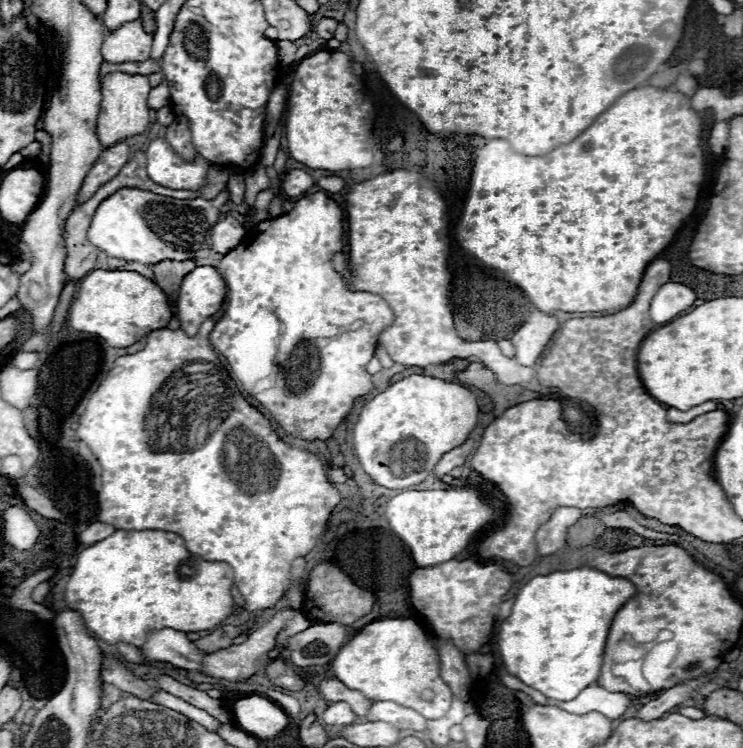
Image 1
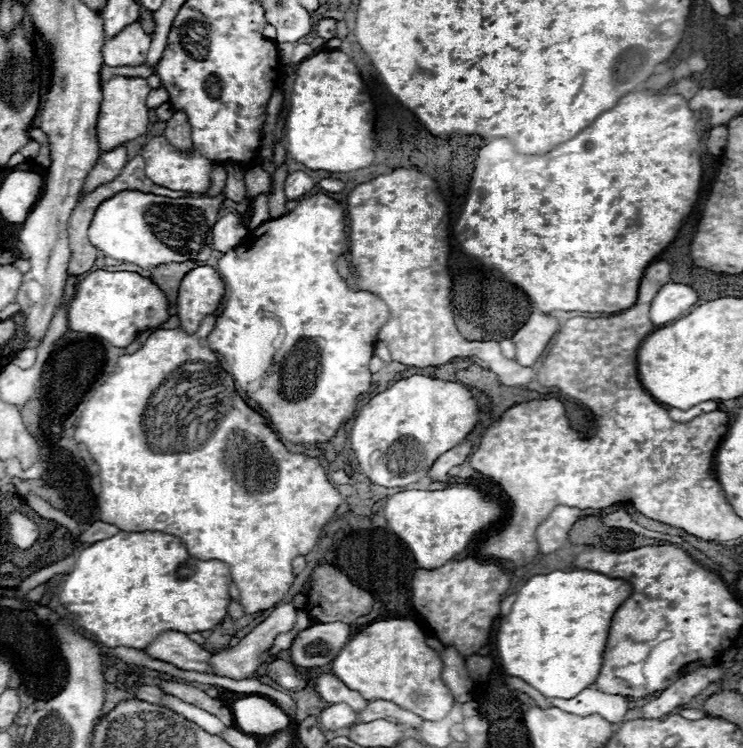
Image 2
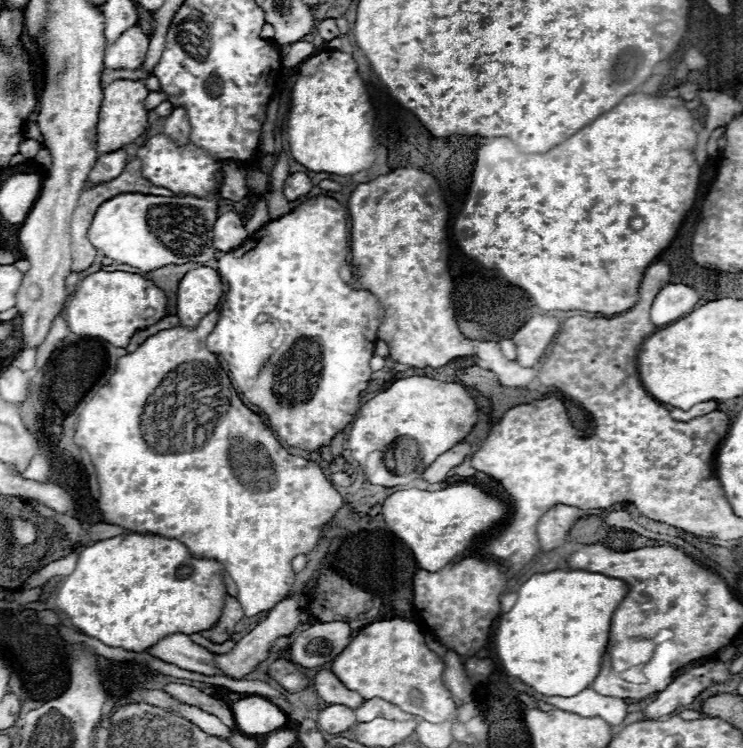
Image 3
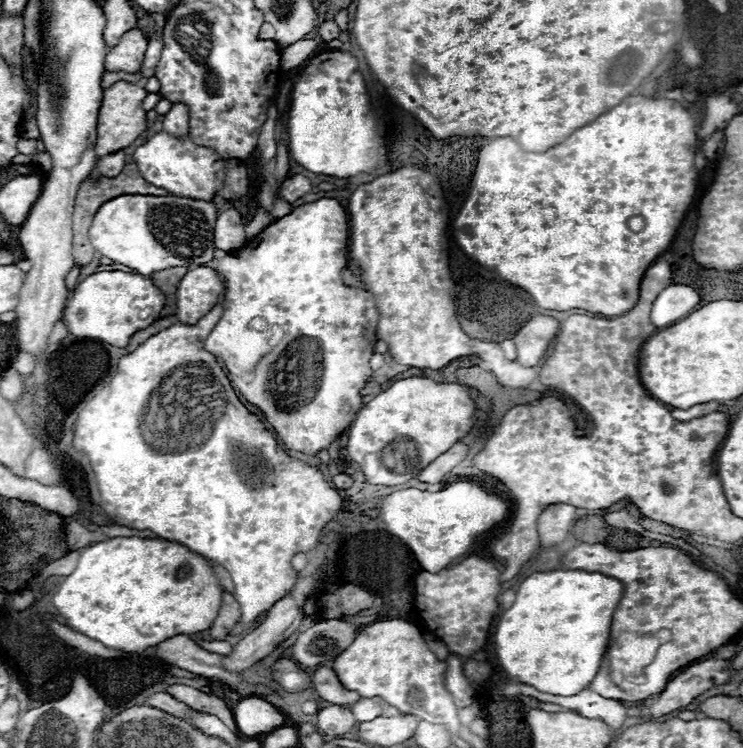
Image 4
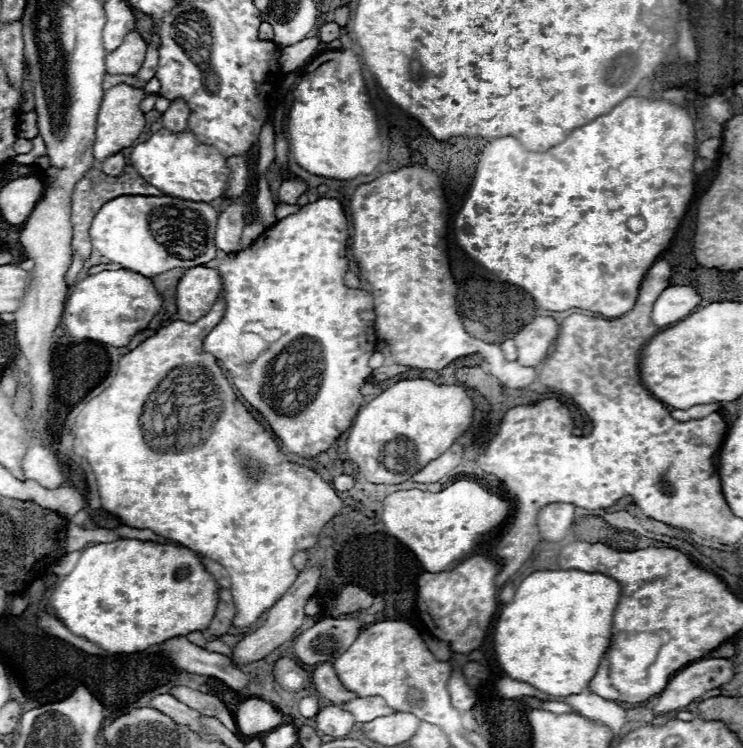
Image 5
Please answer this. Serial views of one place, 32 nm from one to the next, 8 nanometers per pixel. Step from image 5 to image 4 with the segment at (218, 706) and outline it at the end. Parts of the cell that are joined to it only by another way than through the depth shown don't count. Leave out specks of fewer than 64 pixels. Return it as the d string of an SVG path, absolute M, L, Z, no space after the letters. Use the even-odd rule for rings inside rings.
M174 684L170 686L168 690L170 696L178 698L180 702L184 702L186 706L198 710L198 712L204 712L204 714L212 714L216 718L220 718L232 732L238 732L238 726L234 722L234 716L230 712L230 708L224 704L224 700L216 698L216 696L210 696L210 694L204 694L196 688L190 688L190 686L182 686L182 684Z

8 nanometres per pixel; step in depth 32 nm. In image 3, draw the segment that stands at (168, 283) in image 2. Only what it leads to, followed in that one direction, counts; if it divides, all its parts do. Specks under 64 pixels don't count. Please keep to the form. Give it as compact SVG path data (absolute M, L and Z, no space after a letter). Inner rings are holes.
M188 262L186 266L166 266L162 270L154 270L150 274L150 280L164 290L166 298L168 298L168 308L166 314L176 314L176 290L178 290L178 282L182 280L182 276L186 274L186 270L194 268L192 262Z

